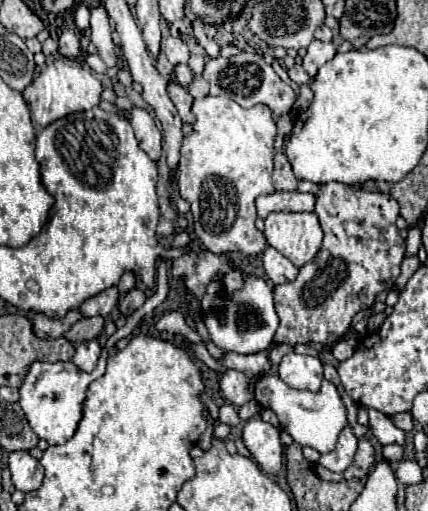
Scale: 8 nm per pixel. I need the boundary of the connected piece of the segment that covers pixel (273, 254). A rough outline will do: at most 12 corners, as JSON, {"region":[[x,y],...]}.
{"region":[[271,246],[263,268],[275,286],[291,282],[297,268]]}

